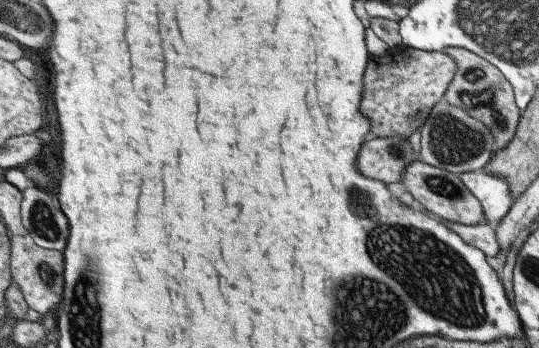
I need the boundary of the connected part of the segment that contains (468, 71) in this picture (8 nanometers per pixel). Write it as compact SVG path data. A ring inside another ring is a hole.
M449 47L444 51L457 62L457 71L445 91L444 102L464 110L466 114L486 124L493 134L495 149L502 149L512 139L521 117L509 81L489 60L482 59L474 52L459 47Z

